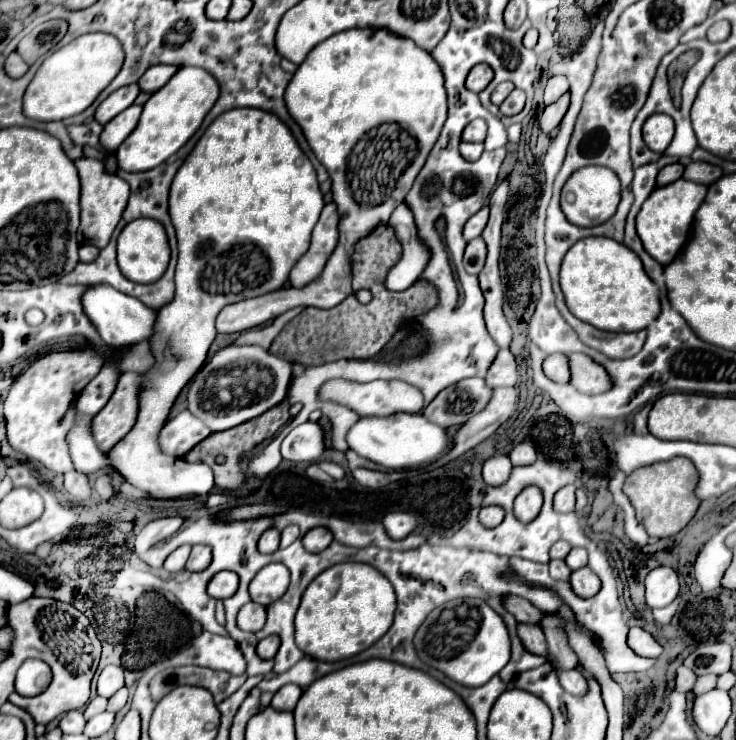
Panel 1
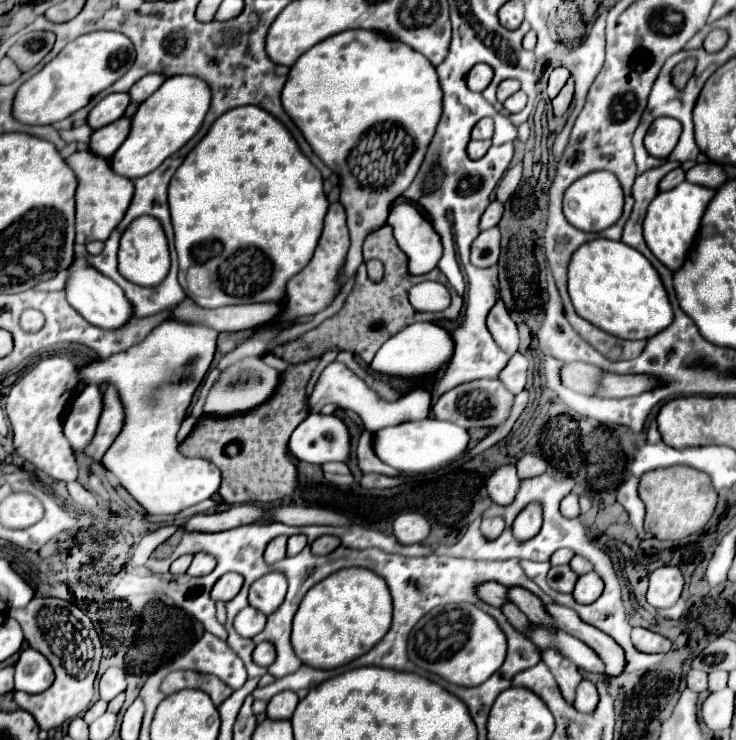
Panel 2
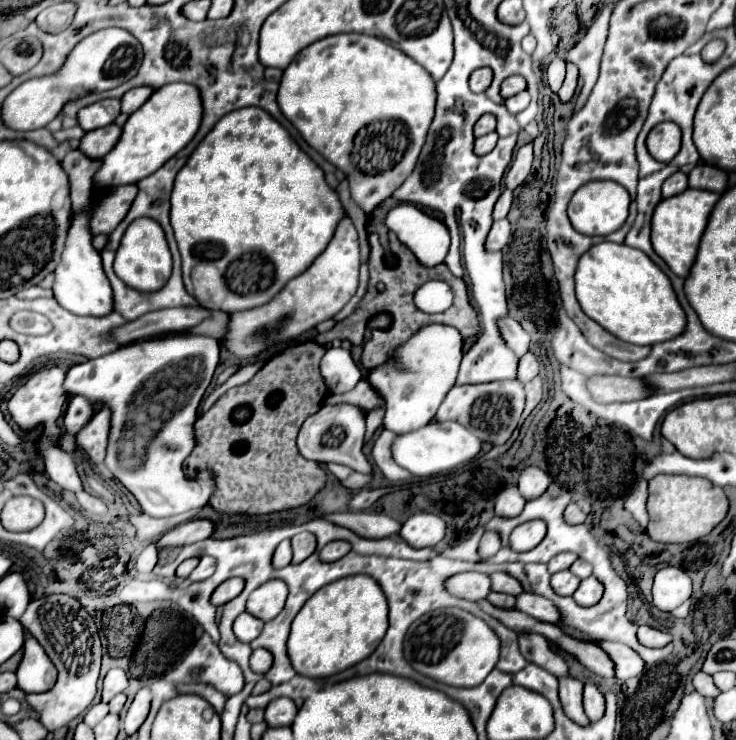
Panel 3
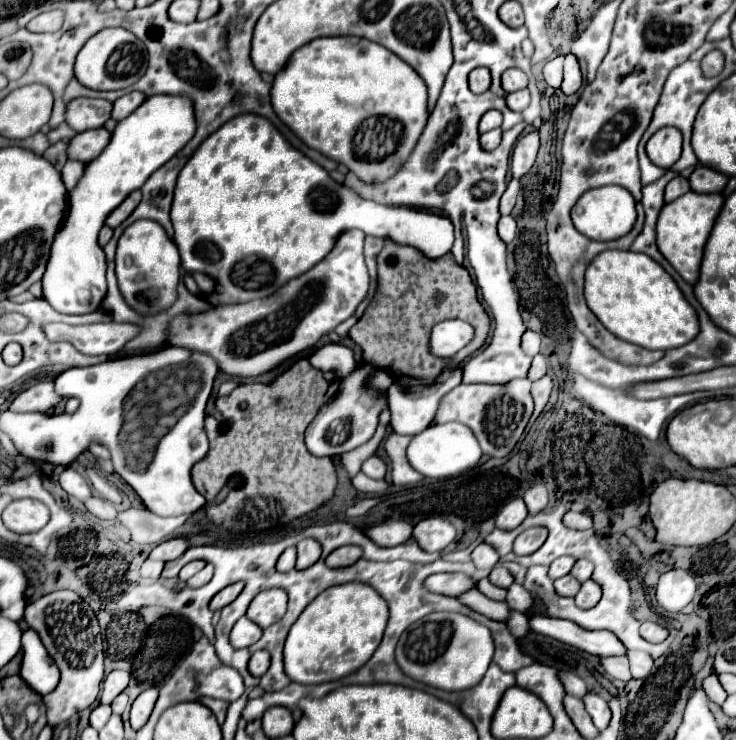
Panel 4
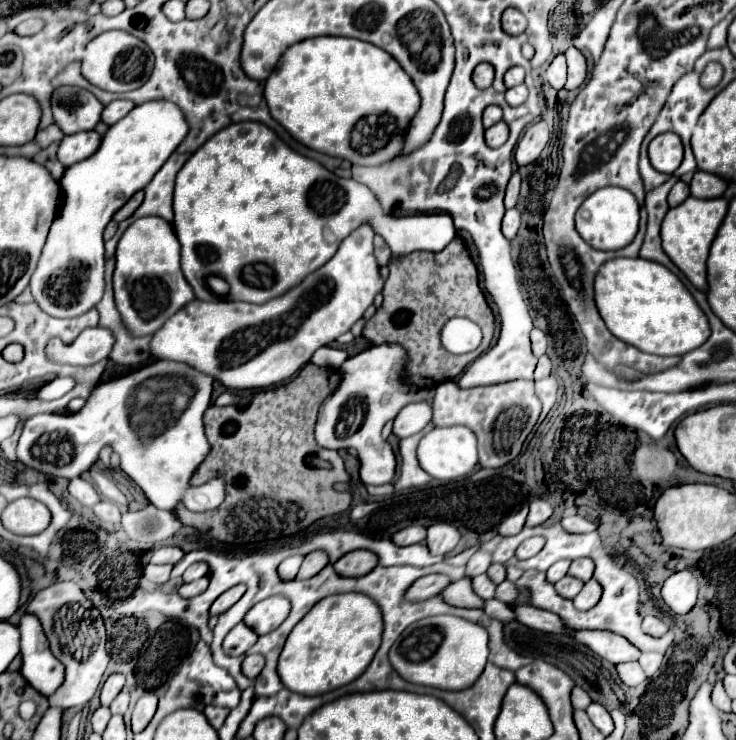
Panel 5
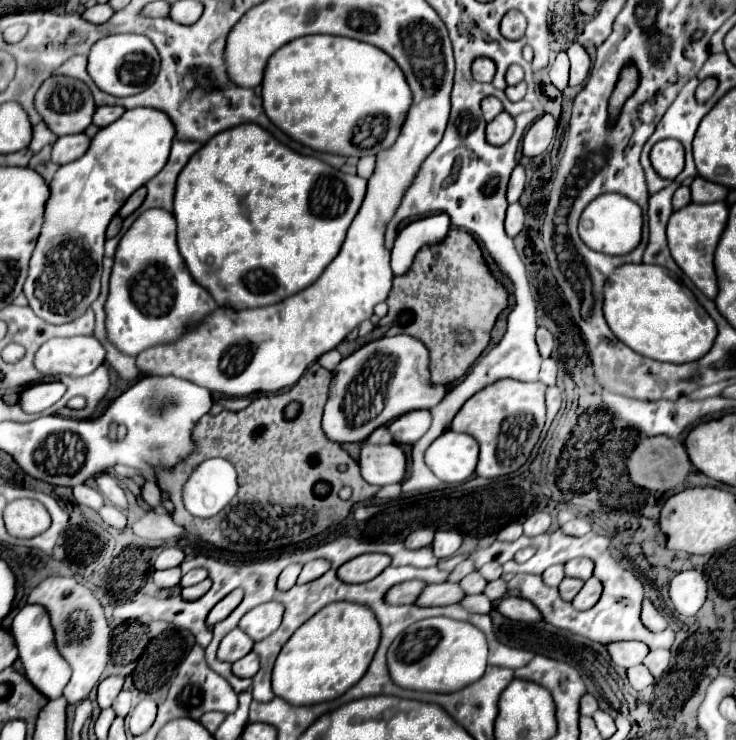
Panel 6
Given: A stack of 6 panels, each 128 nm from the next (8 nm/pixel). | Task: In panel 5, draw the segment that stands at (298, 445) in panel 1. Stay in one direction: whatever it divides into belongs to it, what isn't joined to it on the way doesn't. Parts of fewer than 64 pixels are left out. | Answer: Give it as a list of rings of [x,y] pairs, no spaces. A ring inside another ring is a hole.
[[[380,344],[362,350],[356,356],[350,356],[340,366],[340,384],[338,388],[322,402],[318,424],[316,424],[316,442],[322,448],[354,448],[360,458],[360,480],[366,486],[380,486],[392,482],[396,474],[396,456],[392,446],[386,440],[380,440],[380,432],[388,420],[394,420],[396,414],[412,402],[434,402],[436,390],[418,390],[412,388],[404,376],[408,364],[408,352],[400,344]]]

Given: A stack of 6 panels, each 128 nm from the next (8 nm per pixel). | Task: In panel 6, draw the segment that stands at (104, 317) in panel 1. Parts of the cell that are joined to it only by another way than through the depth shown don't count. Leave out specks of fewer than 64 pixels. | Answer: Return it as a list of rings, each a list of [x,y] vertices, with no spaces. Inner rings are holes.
[[[132,108],[108,128],[98,130],[82,158],[56,170],[48,184],[50,198],[44,210],[44,224],[24,284],[28,306],[36,316],[50,324],[66,324],[80,318],[98,298],[106,228],[128,196],[162,170],[172,138],[174,128],[164,112]]]

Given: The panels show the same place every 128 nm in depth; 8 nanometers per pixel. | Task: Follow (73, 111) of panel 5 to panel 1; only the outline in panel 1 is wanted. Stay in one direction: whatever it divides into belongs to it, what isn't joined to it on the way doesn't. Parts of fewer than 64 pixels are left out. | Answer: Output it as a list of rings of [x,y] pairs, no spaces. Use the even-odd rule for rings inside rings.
[[[130,84],[130,86],[124,86],[124,88],[120,88],[120,90],[112,92],[104,102],[98,104],[96,114],[94,114],[96,122],[100,122],[102,126],[108,124],[114,116],[118,116],[118,114],[120,114],[122,110],[126,110],[128,106],[132,106],[132,102],[136,100],[138,92],[140,92],[138,84]]]

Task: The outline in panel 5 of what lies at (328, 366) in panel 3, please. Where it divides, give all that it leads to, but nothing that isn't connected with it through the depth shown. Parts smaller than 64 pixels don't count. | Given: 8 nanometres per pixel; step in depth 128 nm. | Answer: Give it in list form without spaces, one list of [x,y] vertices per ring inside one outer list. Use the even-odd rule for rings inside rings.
[[[324,346],[324,348],[320,348],[320,350],[314,352],[312,362],[316,362],[318,366],[332,366],[332,368],[338,368],[346,358],[348,358],[348,354],[346,354],[344,350]]]

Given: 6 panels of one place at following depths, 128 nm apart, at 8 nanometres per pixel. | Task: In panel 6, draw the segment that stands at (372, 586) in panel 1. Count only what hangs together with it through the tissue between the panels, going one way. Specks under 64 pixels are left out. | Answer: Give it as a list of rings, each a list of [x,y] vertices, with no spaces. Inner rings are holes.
[[[336,602],[304,622],[284,644],[272,672],[272,692],[292,706],[330,702],[350,690],[368,670],[378,648],[380,626],[368,606]]]

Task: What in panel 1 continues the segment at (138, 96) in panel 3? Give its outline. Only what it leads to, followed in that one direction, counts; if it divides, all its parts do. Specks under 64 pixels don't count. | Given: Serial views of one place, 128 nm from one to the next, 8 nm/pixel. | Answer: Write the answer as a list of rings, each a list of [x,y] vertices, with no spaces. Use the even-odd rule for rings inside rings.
[[[160,64],[160,66],[152,66],[144,72],[144,76],[138,80],[138,86],[142,92],[156,92],[160,86],[164,86],[174,74],[176,74],[176,66],[166,66],[166,64]]]

